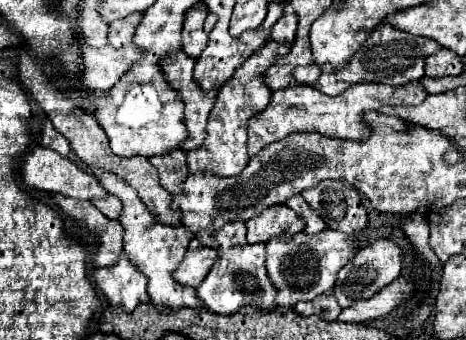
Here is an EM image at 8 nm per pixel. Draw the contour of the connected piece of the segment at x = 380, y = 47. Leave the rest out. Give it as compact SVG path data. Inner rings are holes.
M382 24L382 26L374 28L374 32L370 34L370 40L366 40L366 44L362 46L362 52L358 52L358 56L354 56L354 60L348 64L346 70L322 72L322 76L318 78L318 82L314 82L314 86L320 88L328 96L338 96L348 86L360 84L360 82L382 82L382 84L398 86L398 84L406 84L410 80L422 78L426 58L436 54L438 50L442 50L442 46L436 40L412 36L410 32L404 32L404 30L398 30L392 26L388 28L388 36L386 36L386 26L390 26L390 24Z

